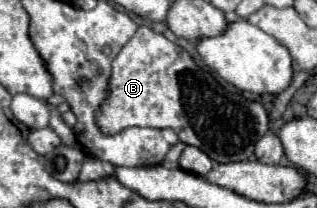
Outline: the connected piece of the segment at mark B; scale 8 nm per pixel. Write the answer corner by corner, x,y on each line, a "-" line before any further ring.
140,26
138,30
136,30
136,34
128,40
128,44
120,50
120,54
116,56
116,60
112,62
112,76
110,76
110,86
108,86
108,98
106,98
106,102
102,104
102,108
100,108
100,112
98,112
98,116
96,116
96,122
98,122
98,126
100,126
100,130
104,132
104,134
114,134
114,132
120,132
120,130
124,130
124,128
130,128
130,126
150,126
150,128
172,128
176,134
178,134
178,138
184,142
184,144
190,144
190,146
196,146
196,148
200,148
202,152
206,152
214,162
240,162
240,160
250,160
252,158
252,154
254,154
254,144
268,132
268,114
266,114
266,108
262,106
262,102
258,102
258,100
246,100
246,98
242,98
240,94
232,94
232,92
228,92
224,86
220,86
218,82
216,82
216,78
212,76
212,74
208,74
208,72
204,72
202,68
198,68
196,66
196,62
188,56
188,52
186,50
182,50
180,46
176,46
174,42
170,42
166,36
162,36
162,34
158,34
158,32
154,32
154,30
150,30
150,28
146,28
146,26

